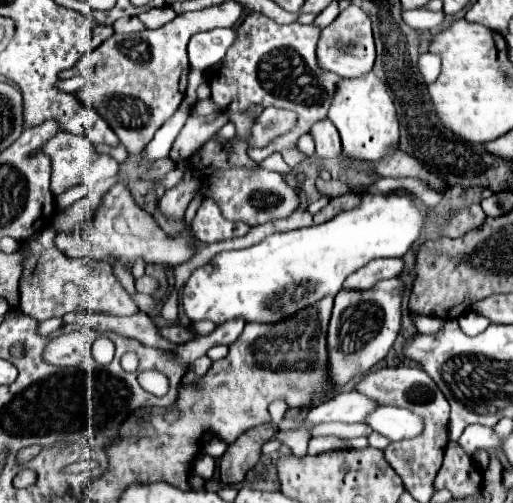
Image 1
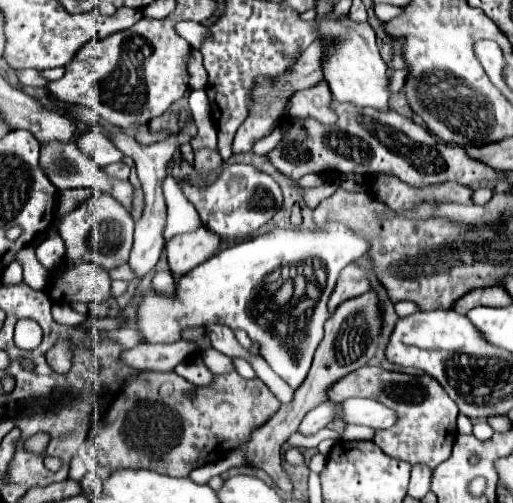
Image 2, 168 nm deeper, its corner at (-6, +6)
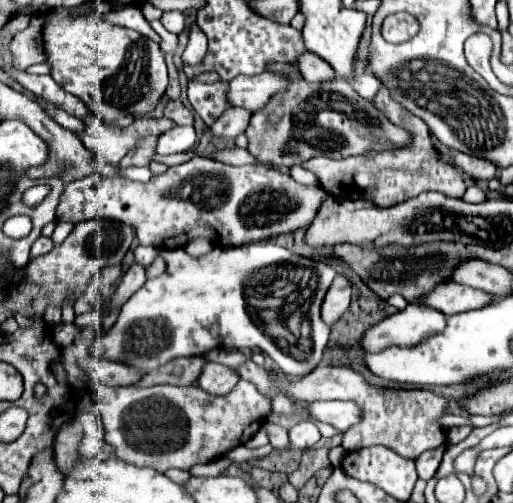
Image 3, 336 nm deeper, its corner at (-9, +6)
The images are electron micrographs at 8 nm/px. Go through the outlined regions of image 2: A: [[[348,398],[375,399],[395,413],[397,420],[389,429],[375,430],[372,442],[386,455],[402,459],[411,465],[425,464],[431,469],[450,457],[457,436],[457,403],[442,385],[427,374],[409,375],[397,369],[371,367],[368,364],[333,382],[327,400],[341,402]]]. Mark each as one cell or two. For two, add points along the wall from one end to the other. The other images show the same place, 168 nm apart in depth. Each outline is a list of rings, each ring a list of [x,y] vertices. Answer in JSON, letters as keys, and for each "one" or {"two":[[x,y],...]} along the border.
{"A":"one"}

